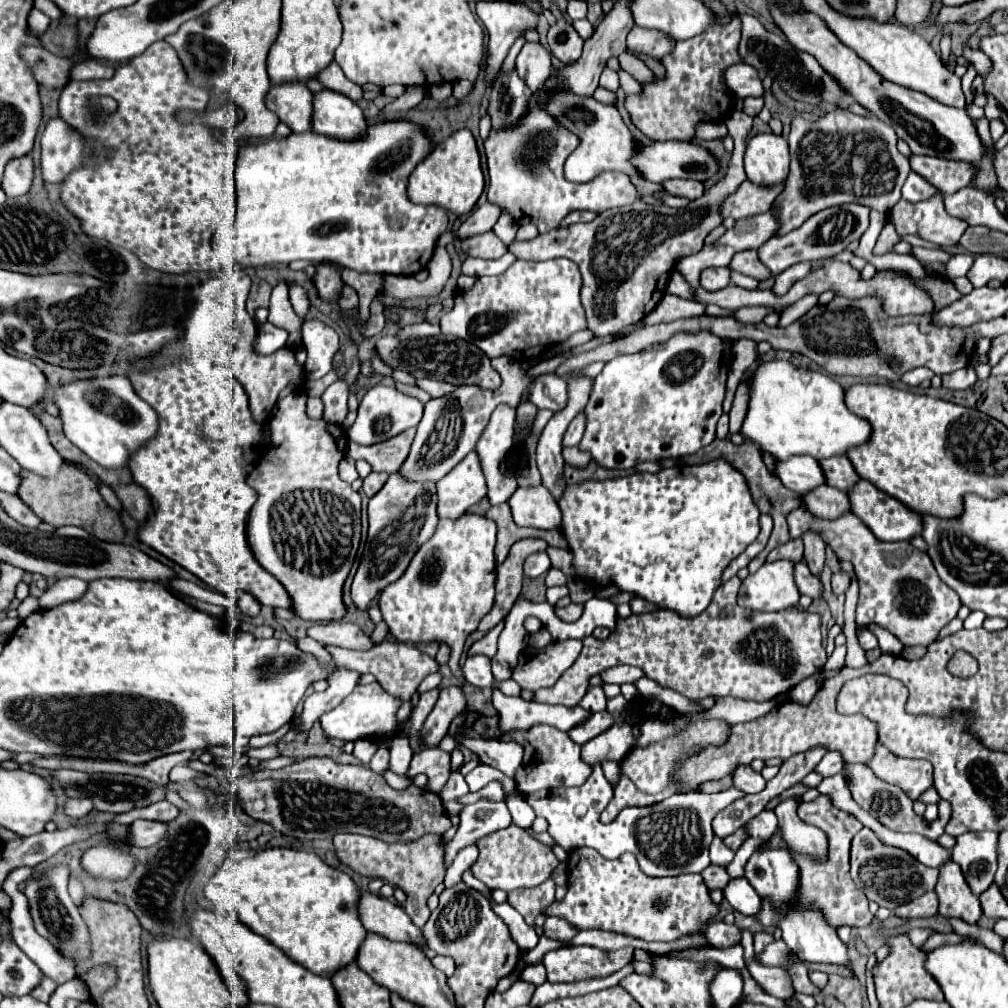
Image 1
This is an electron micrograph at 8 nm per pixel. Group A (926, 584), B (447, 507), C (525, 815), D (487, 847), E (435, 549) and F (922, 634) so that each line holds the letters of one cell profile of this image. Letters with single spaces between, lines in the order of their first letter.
A F
B
C
D
E

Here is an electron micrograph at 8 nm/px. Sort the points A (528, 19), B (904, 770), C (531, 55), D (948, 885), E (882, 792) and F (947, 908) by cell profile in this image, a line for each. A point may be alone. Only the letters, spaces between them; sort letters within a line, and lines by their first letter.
A
B
C
D F
E

